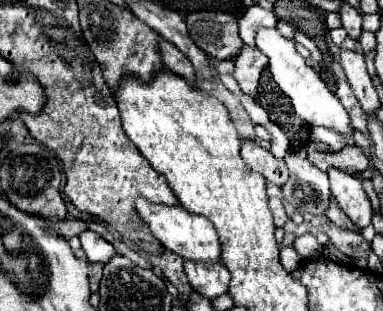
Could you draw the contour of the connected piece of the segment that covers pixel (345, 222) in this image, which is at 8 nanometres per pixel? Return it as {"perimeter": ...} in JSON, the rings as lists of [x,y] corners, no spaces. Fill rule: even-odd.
{"perimeter":[[[330,197],[330,205],[328,205],[328,209],[326,209],[326,217],[328,217],[334,225],[338,225],[338,227],[356,231],[356,229],[350,225],[350,219],[342,213],[342,209],[340,209],[340,205],[338,205],[338,201],[336,201],[334,197]]]}

